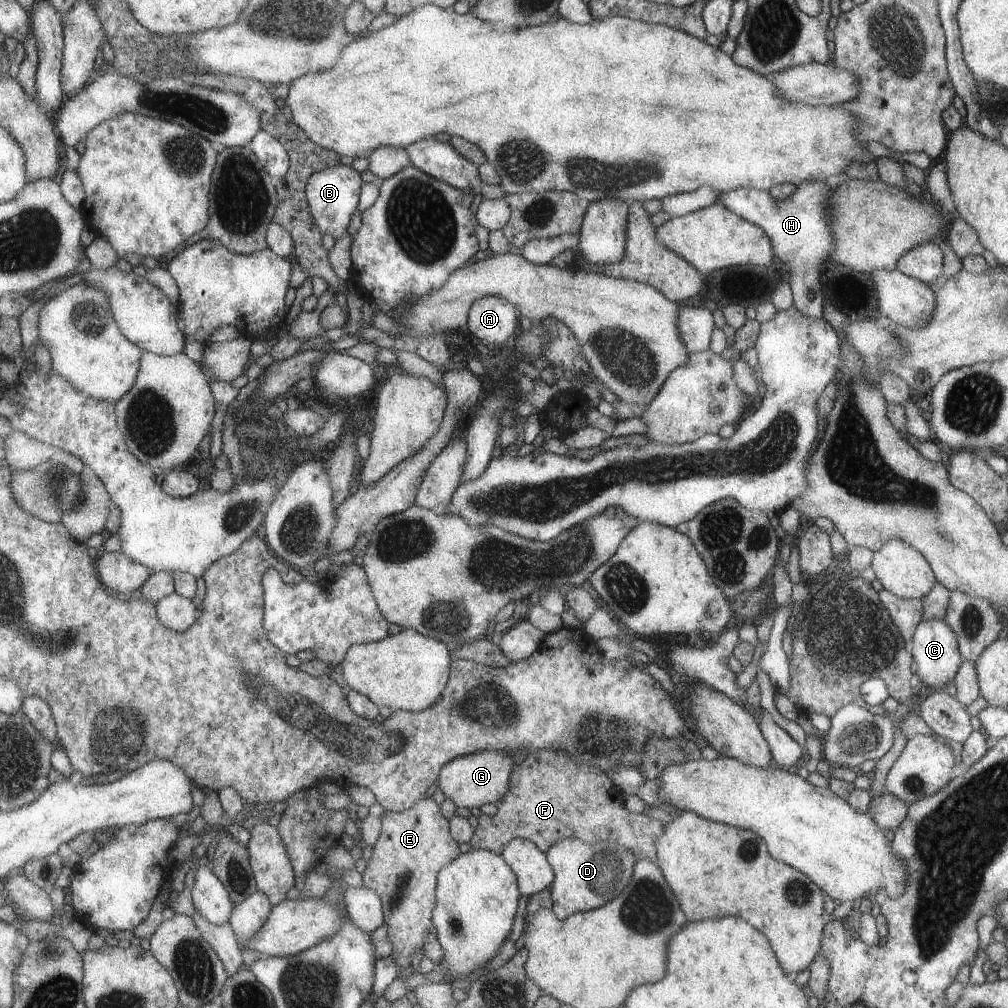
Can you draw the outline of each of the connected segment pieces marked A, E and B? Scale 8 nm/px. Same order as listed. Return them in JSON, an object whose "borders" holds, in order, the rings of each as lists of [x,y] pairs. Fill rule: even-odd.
{"borders":[[[[484,295],[468,309],[467,330],[482,344],[505,342],[517,326],[515,308],[503,297]]],[[[423,796],[408,810],[402,812],[384,810],[382,814],[381,831],[375,844],[370,847],[372,856],[363,870],[362,886],[375,892],[384,908],[384,922],[387,925],[387,935],[392,946],[391,956],[397,969],[396,978],[381,995],[389,1003],[401,999],[404,995],[409,995],[409,990],[404,984],[404,977],[400,976],[400,970],[412,969],[410,966],[412,953],[420,947],[422,949],[423,939],[427,933],[435,933],[435,926],[432,924],[432,912],[435,910],[436,902],[435,876],[439,876],[441,870],[460,856],[458,845],[455,838],[451,836],[447,820],[439,814],[439,808],[435,806],[431,797]]],[[[340,164],[318,171],[308,178],[305,188],[308,212],[322,235],[331,236],[334,241],[344,235],[347,222],[357,206],[359,186],[361,186],[359,174],[350,166]]]]}

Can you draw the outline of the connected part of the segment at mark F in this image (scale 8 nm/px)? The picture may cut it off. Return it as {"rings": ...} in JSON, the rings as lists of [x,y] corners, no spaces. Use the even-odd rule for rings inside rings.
{"rings":[[[544,749],[539,753],[531,753],[537,754],[536,756],[528,756],[524,759],[524,762],[521,764],[517,764],[513,766],[513,772],[511,773],[511,780],[508,784],[508,792],[505,792],[505,795],[501,801],[497,804],[497,812],[493,814],[493,816],[486,816],[480,815],[477,819],[477,827],[472,830],[472,836],[470,839],[469,848],[470,850],[487,850],[497,855],[501,855],[501,852],[504,851],[504,848],[512,842],[514,839],[526,839],[529,840],[541,853],[547,853],[549,848],[552,847],[553,844],[556,844],[559,840],[565,838],[571,839],[578,839],[579,841],[588,842],[588,843],[595,843],[596,841],[603,840],[603,841],[614,841],[621,847],[625,847],[628,852],[633,854],[633,857],[636,858],[636,861],[639,860],[647,860],[651,863],[656,863],[656,840],[660,839],[662,835],[664,835],[664,826],[665,824],[661,821],[652,819],[644,815],[643,813],[640,814],[633,814],[627,811],[627,808],[624,806],[624,796],[617,790],[616,786],[612,784],[611,778],[605,776],[605,774],[597,771],[594,767],[590,765],[585,765],[584,763],[577,763],[573,761],[566,753],[562,751],[557,751],[556,749]]]}

